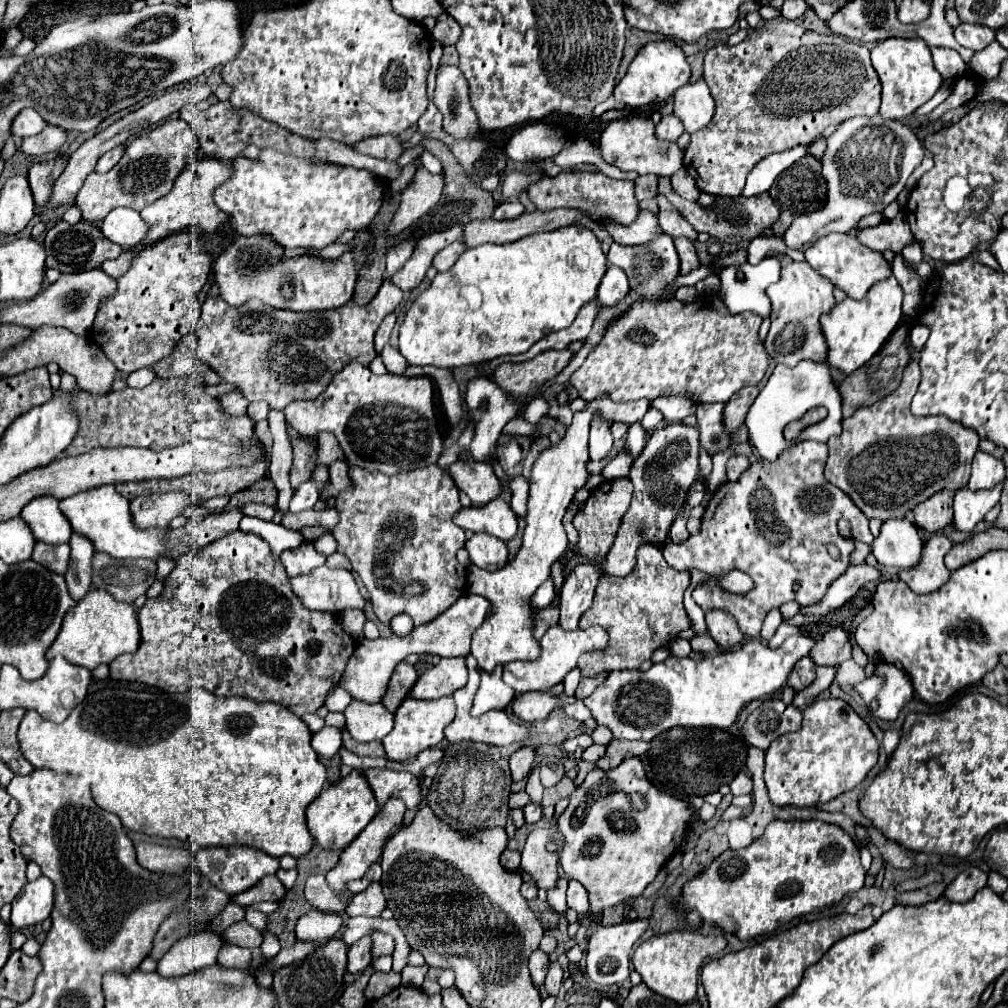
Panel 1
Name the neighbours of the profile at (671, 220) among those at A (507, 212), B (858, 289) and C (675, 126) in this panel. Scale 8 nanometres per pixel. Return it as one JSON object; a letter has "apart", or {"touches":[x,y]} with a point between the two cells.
{"A":"apart","B":"apart","C":"apart"}

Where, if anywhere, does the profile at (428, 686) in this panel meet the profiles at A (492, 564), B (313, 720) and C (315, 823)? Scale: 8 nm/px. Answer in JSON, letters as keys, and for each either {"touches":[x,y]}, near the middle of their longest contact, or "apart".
{"A":"apart","B":"apart","C":"apart"}

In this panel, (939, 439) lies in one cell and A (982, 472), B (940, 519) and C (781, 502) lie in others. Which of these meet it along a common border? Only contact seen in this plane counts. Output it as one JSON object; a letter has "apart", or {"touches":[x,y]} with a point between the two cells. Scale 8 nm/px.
{"A":{"touches":[971,467]},"B":{"touches":[931,496]},"C":{"touches":[840,488]}}

